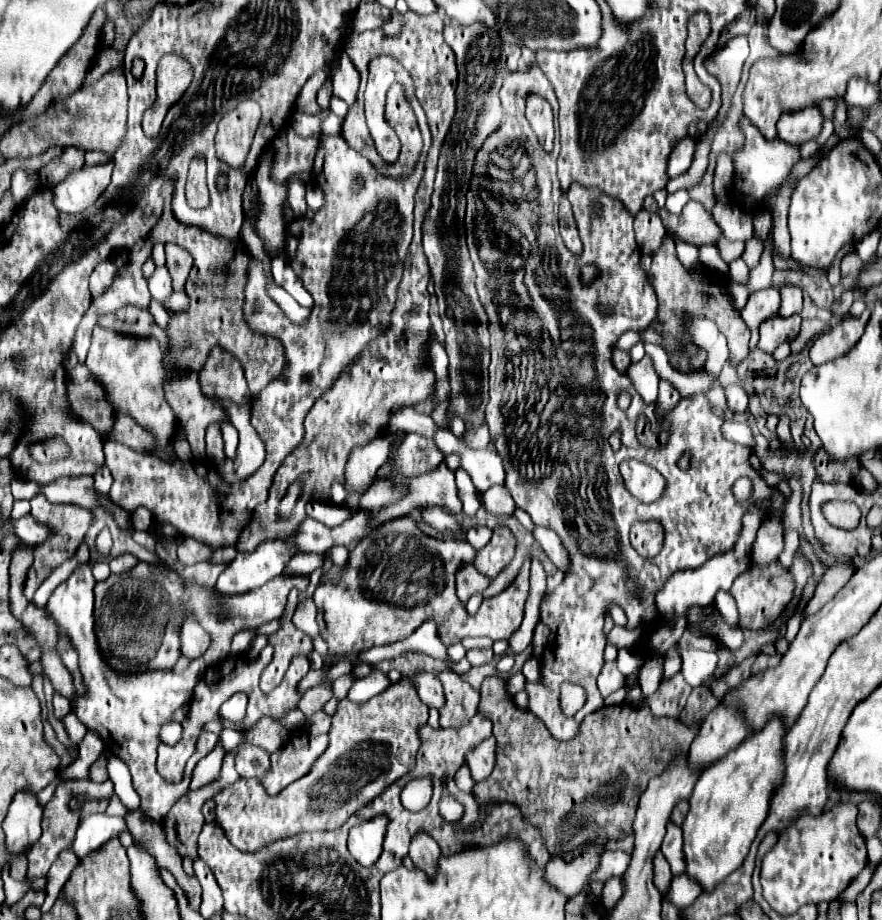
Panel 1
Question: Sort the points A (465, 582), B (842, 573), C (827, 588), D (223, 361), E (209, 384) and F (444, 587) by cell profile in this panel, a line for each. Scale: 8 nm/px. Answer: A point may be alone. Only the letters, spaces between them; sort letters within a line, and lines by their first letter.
A
B C
D E
F

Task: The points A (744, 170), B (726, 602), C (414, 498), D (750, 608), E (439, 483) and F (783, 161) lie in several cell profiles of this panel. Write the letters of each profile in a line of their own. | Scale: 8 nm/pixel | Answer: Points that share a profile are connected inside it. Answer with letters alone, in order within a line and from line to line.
A F
B
C E
D

